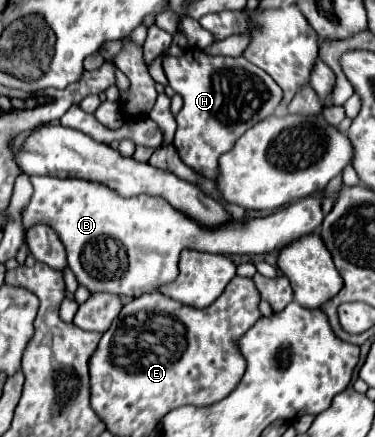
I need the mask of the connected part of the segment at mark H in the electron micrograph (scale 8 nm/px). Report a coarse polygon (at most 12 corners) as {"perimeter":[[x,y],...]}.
{"perimeter":[[243,56],[165,58],[183,98],[173,146],[211,180],[281,102]]}

